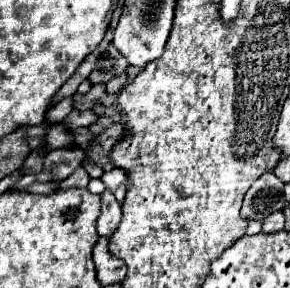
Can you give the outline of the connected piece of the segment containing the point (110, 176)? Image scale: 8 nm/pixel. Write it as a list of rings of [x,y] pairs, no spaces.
[[[114,167],[114,169],[110,169],[110,171],[106,171],[102,175],[102,181],[114,193],[114,197],[118,199],[118,203],[122,203],[124,195],[126,195],[126,183],[128,183],[126,171],[120,169],[120,167]]]

